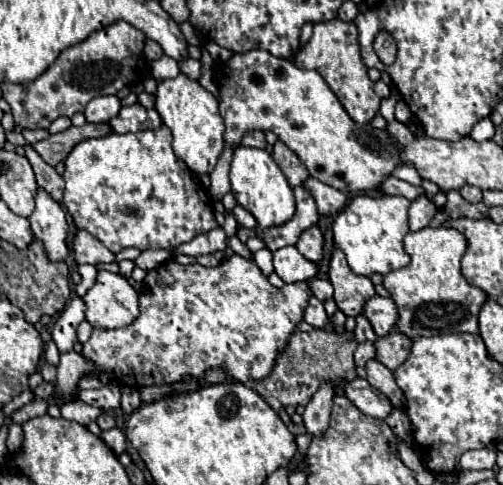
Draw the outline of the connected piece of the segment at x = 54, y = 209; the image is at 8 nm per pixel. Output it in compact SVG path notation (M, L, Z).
M37 189L35 197L35 211L29 217L33 235L43 241L45 251L53 261L65 259L69 249L67 249L67 221L65 221L65 211L61 211L61 205L45 191Z

